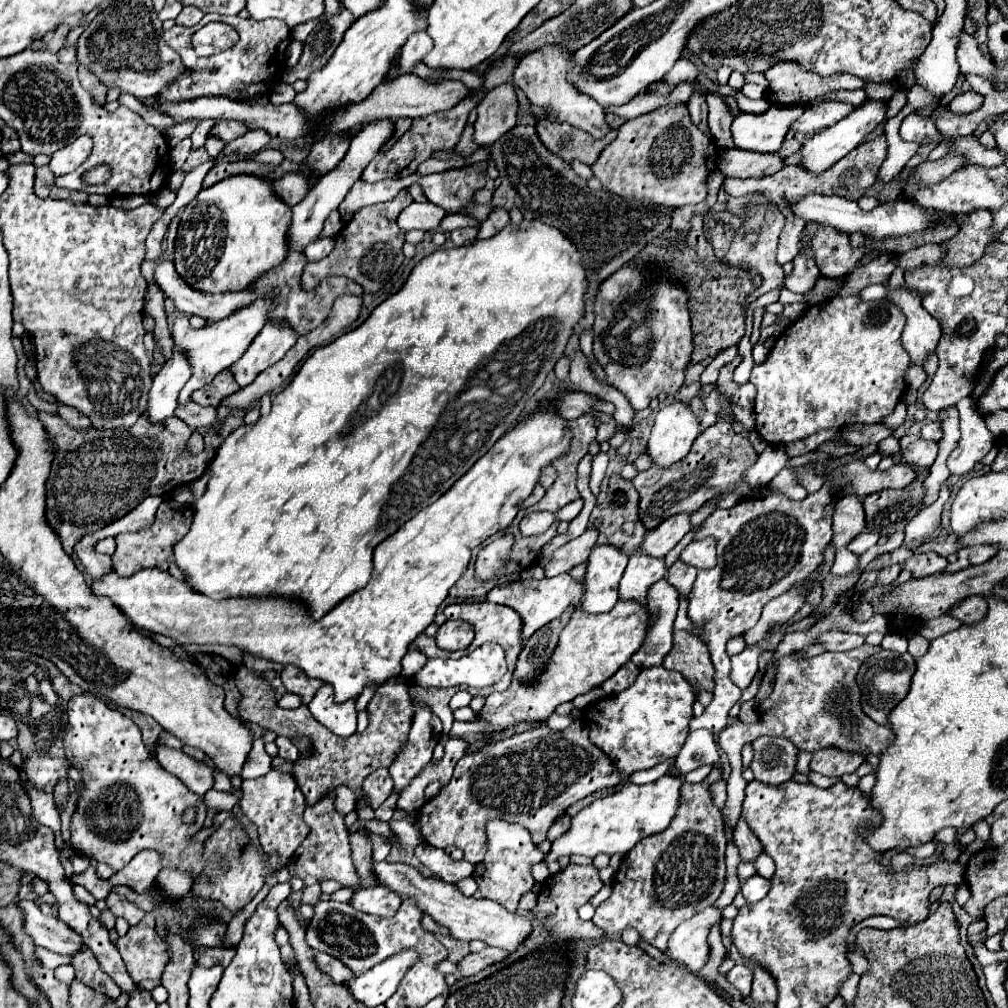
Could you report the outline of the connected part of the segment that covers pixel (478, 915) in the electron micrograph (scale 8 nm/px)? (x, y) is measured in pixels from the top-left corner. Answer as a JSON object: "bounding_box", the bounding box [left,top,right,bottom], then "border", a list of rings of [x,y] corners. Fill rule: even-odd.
{"bounding_box":[373,862,531,950],"border":[[[375,862],[373,864],[373,874],[375,880],[379,884],[383,884],[385,888],[389,888],[391,892],[395,892],[401,898],[411,898],[415,900],[417,908],[423,914],[429,914],[437,924],[449,928],[449,932],[459,938],[459,940],[483,940],[487,946],[497,946],[503,950],[515,950],[523,938],[531,932],[531,922],[523,916],[517,916],[513,912],[507,912],[503,906],[499,906],[497,902],[491,902],[487,898],[473,898],[473,896],[465,896],[457,884],[449,884],[437,876],[433,878],[425,878],[419,874],[417,868],[409,866],[409,864],[401,864],[401,862]]]}

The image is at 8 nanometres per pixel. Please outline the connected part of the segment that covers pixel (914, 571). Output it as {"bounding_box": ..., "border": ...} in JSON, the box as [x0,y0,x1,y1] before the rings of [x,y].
{"bounding_box":[901,552,947,578],"border":[[[923,552],[923,554],[915,554],[913,558],[905,560],[901,564],[901,570],[911,572],[911,578],[925,578],[937,572],[943,572],[947,568],[947,560],[935,552]]]}

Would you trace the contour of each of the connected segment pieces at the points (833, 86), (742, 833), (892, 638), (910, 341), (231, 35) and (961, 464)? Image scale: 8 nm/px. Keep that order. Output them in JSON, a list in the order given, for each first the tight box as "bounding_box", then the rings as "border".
[{"bounding_box":[765,60,865,106],"border":[[[781,60],[777,64],[773,64],[767,72],[765,78],[769,80],[769,90],[767,90],[767,100],[781,104],[781,106],[797,106],[797,104],[811,104],[815,98],[821,98],[829,92],[837,92],[837,90],[859,90],[865,86],[865,82],[861,78],[855,78],[851,74],[833,74],[833,76],[819,76],[815,72],[805,70],[799,62],[791,62],[791,60]]]},{"bounding_box":[733,816,763,862],"border":[[[743,816],[737,820],[737,826],[735,826],[735,834],[733,836],[735,836],[735,846],[739,848],[743,860],[751,860],[753,862],[755,856],[759,856],[759,852],[763,850],[759,838],[751,832],[751,828],[747,826],[747,822],[745,822]]]},{"bounding_box":[881,632,907,652],"border":[[[889,632],[885,634],[881,646],[887,650],[895,650],[895,652],[907,652],[907,638],[899,632]]]},{"bounding_box":[885,288,941,366],"border":[[[885,288],[887,296],[891,296],[891,302],[899,306],[907,316],[907,324],[901,336],[903,348],[907,350],[913,366],[923,366],[929,354],[933,354],[937,348],[937,342],[941,338],[941,326],[923,310],[921,298],[909,288]]]},{"bounding_box":[193,22,239,56],"border":[[[209,22],[201,30],[195,32],[193,48],[197,56],[209,56],[209,54],[217,54],[221,50],[231,48],[233,42],[237,44],[237,40],[239,36],[231,26],[223,22]]]},{"bounding_box":[947,404,996,476],"border":[[[975,404],[969,410],[963,410],[957,406],[957,412],[959,412],[959,420],[963,424],[961,440],[957,442],[955,450],[949,454],[947,468],[951,474],[959,476],[970,472],[976,463],[981,461],[995,444],[996,437],[985,426],[985,420],[975,410]]]}]

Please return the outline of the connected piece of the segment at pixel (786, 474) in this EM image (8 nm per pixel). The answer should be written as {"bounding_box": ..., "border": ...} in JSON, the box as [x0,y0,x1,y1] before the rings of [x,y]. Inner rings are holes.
{"bounding_box":[771,468,807,500],"border":[[[783,468],[773,480],[771,486],[783,494],[787,494],[793,500],[801,500],[803,496],[807,496],[807,490],[803,488],[803,484],[799,482],[799,470],[801,468]]]}

